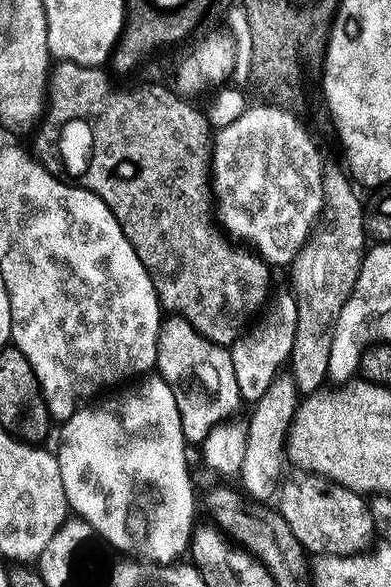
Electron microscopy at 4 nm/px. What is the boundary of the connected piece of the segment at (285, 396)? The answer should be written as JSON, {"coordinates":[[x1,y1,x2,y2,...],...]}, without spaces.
{"coordinates":[[292,373,278,375,254,405,253,416,248,419,248,444,242,464,241,482,250,494,259,500,271,501,278,495,285,465,285,447,301,408,301,391]]}

